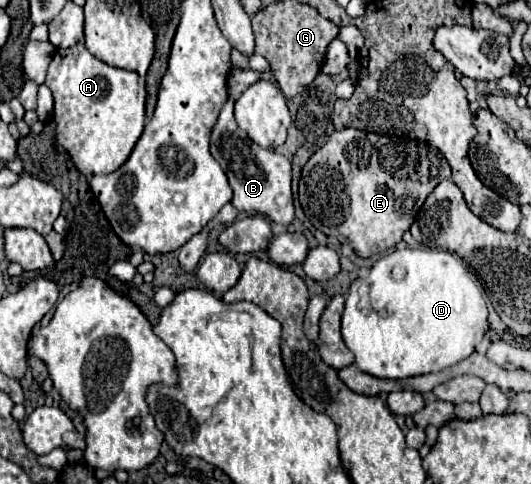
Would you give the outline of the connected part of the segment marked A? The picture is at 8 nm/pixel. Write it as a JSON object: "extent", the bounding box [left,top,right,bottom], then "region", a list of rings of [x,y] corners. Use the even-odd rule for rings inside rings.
{"extent":[45,43,146,175],"region":[[[77,43],[67,49],[57,49],[49,65],[45,85],[51,89],[55,99],[55,111],[53,111],[53,121],[57,123],[55,141],[69,153],[79,173],[83,175],[113,173],[129,159],[145,127],[146,91],[145,83],[143,86],[141,84],[143,85],[135,71],[117,69],[99,61],[95,55],[87,51],[83,43]]]}

